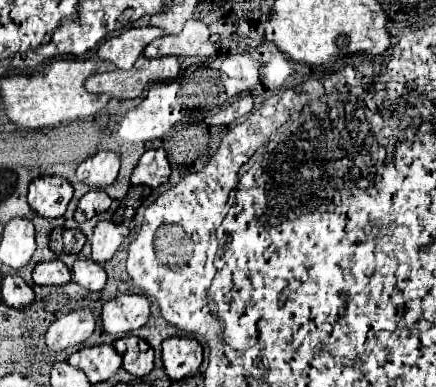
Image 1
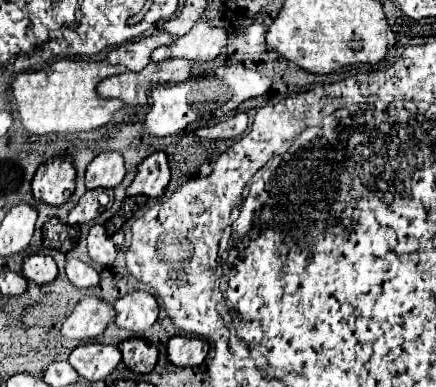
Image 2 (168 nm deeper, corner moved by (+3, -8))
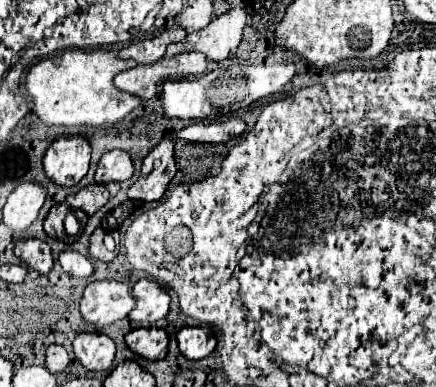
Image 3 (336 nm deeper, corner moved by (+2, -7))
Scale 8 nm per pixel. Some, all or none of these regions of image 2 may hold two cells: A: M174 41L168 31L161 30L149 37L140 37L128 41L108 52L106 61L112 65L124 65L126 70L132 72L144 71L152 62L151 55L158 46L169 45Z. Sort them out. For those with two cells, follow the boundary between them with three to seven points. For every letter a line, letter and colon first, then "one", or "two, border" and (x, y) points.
A: one

